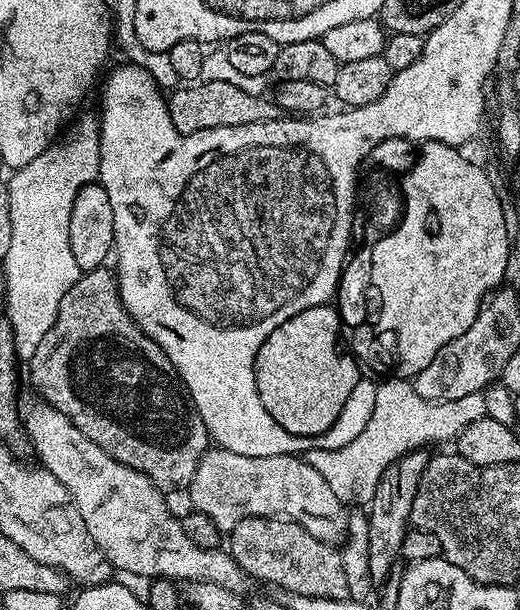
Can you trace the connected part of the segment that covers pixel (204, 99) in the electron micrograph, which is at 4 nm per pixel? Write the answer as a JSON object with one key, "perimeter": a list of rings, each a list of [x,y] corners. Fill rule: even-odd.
{"perimeter":[[[203,82],[185,85],[167,95],[168,117],[180,134],[197,134],[203,130],[234,128],[255,122],[270,122],[281,117],[282,111],[275,101],[267,97],[250,95],[235,84]]]}

